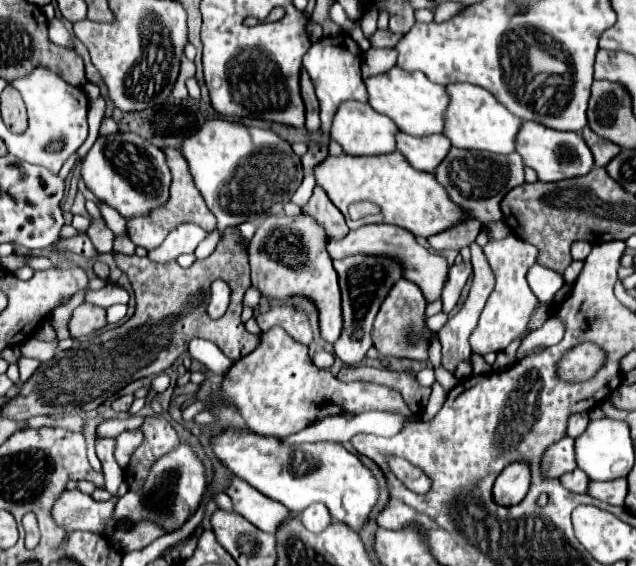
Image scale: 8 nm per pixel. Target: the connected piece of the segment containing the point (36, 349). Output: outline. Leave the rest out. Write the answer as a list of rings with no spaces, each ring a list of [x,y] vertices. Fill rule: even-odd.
[[[30,337],[30,339],[26,339],[20,345],[20,351],[22,351],[24,357],[38,359],[40,363],[52,359],[54,353],[56,353],[56,349],[58,349],[58,339],[54,339],[54,341],[40,341],[36,337]]]

